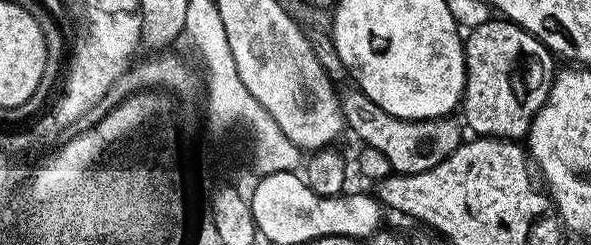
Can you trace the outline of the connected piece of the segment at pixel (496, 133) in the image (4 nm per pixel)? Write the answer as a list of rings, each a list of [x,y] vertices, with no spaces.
[[[490,18],[489,21],[487,21],[487,23],[484,24],[483,26],[479,26],[478,28],[472,29],[472,31],[470,31],[468,33],[468,35],[466,35],[464,37],[463,43],[465,45],[465,95],[461,97],[461,103],[459,105],[459,108],[460,108],[460,111],[462,113],[465,111],[465,120],[466,121],[464,120],[464,123],[467,125],[467,128],[468,128],[467,123],[469,123],[469,128],[470,128],[471,131],[473,131],[473,132],[470,132],[470,133],[476,134],[478,137],[481,137],[481,138],[492,138],[492,139],[495,139],[495,140],[511,140],[511,141],[514,141],[514,142],[520,141],[522,138],[528,137],[529,128],[533,124],[533,116],[545,104],[545,99],[547,98],[547,94],[549,93],[549,84],[543,82],[543,84],[539,85],[538,88],[537,88],[536,82],[533,81],[533,80],[529,80],[529,71],[532,70],[533,64],[539,63],[540,60],[545,60],[547,58],[550,59],[551,53],[550,53],[549,49],[546,48],[545,45],[540,44],[536,40],[536,38],[531,35],[530,32],[525,31],[525,29],[521,28],[518,24],[514,24],[512,20],[506,20],[504,18]]]

